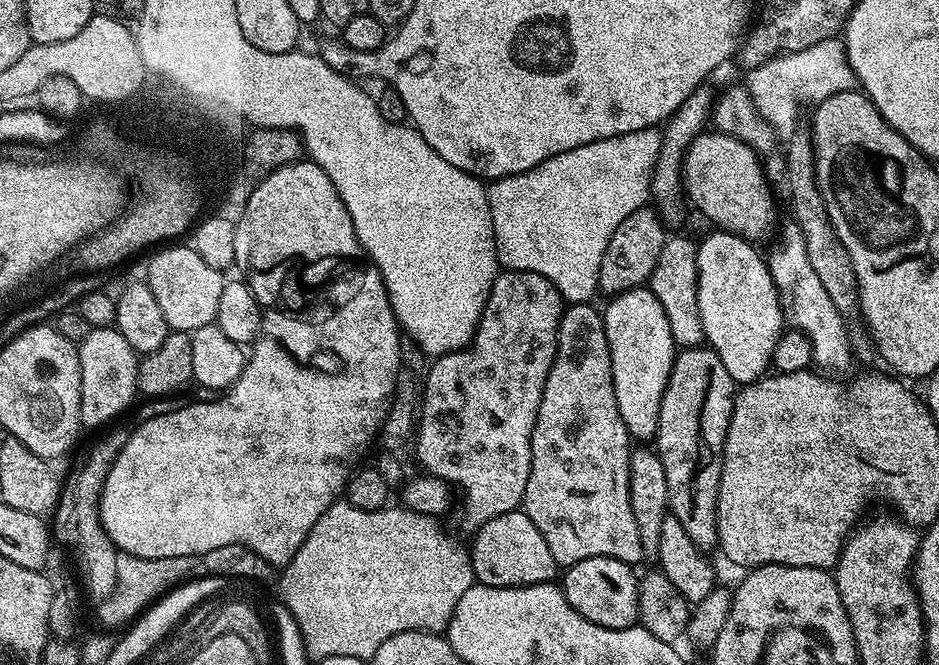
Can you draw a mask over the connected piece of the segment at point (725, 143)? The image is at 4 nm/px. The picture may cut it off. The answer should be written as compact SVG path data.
M705 130L690 142L682 165L682 188L692 201L691 207L702 210L706 218L717 229L732 232L744 240L761 242L777 229L776 200L772 197L772 188L768 185L768 176L760 165L761 157L746 142L737 136L727 136L724 132Z

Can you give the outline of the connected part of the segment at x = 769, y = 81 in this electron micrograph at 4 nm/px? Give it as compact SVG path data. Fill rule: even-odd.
M833 38L822 44L815 44L801 52L785 52L762 66L747 69L746 87L758 114L772 127L777 141L787 142L798 130L796 124L800 120L800 103L808 103L816 88L812 85L812 55L824 56L824 96L832 96L835 92L851 92L857 87L856 75L848 61L843 39Z

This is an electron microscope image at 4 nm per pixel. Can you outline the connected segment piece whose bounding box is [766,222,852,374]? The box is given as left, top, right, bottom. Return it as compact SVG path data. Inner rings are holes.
M795 222L781 227L778 232L780 241L772 253L767 253L768 269L780 296L780 308L784 311L785 321L791 327L799 328L812 347L812 363L817 369L828 374L840 374L848 368L852 360L852 344L848 341L849 325L838 314L838 306L830 302L830 294L822 287L818 274L810 266L810 258L806 258L806 242Z

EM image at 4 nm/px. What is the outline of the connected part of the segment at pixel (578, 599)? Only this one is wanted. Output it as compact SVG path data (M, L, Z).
M609 556L586 558L571 565L562 576L562 587L570 606L590 622L607 628L631 628L639 621L638 576L633 565Z

